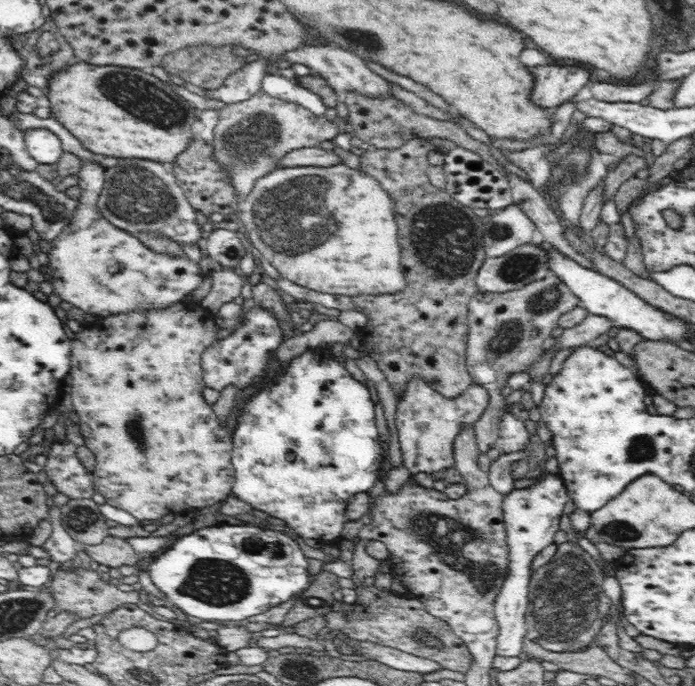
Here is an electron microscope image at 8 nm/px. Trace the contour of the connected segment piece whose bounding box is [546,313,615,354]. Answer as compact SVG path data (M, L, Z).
M588 313L582 322L579 322L572 328L564 329L562 335L556 339L556 345L548 352L556 353L566 348L578 348L592 343L596 338L600 338L601 334L612 334L615 326L610 319L606 317Z

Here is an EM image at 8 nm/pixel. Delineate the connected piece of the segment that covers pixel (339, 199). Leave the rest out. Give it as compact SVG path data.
M338 163L337 165L327 167L296 166L274 169L272 172L259 178L246 198L239 201L235 220L242 220L242 224L238 224L238 226L244 231L250 246L254 247L253 255L262 255L266 261L278 270L282 278L296 285L314 290L314 292L345 295L352 298L358 295L398 294L398 292L402 292L406 288L406 276L404 276L401 270L402 248L398 239L398 224L396 219L394 219L394 214L396 214L394 201L390 198L389 192L383 189L382 184L375 178L360 173L358 169L351 169L346 165Z

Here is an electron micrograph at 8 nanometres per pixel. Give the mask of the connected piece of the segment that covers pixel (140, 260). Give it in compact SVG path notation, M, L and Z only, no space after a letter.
M82 162L78 172L81 196L70 226L51 242L52 250L44 258L48 281L62 300L100 316L114 316L132 310L162 310L183 302L200 287L205 275L190 258L155 254L137 237L106 223L98 208L98 196L104 188L105 168L98 162Z

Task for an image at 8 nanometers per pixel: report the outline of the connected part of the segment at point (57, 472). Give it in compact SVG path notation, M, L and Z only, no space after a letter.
M56 439L46 456L47 462L43 470L58 493L66 495L70 500L92 499L96 492L93 475L81 465L77 448L67 439Z

